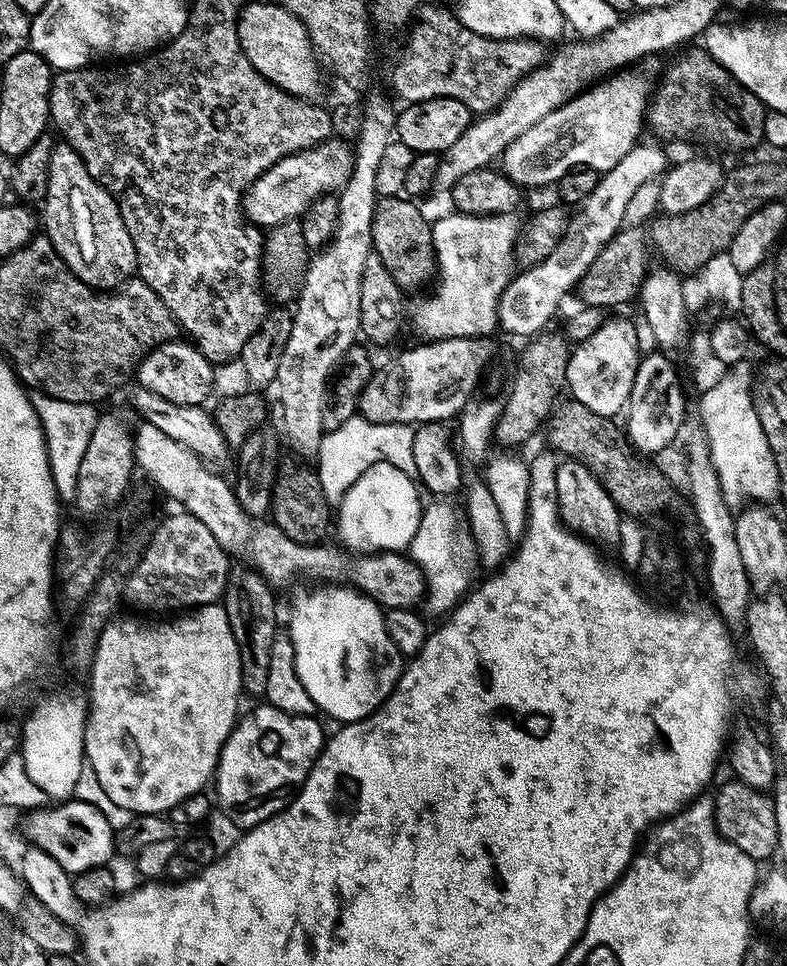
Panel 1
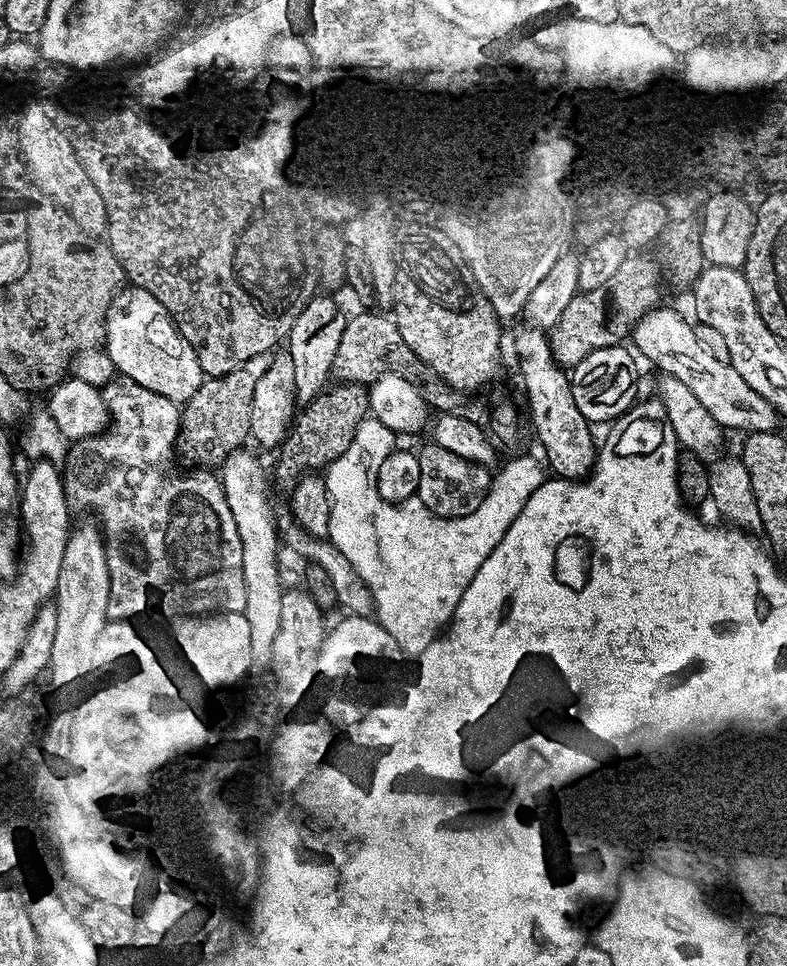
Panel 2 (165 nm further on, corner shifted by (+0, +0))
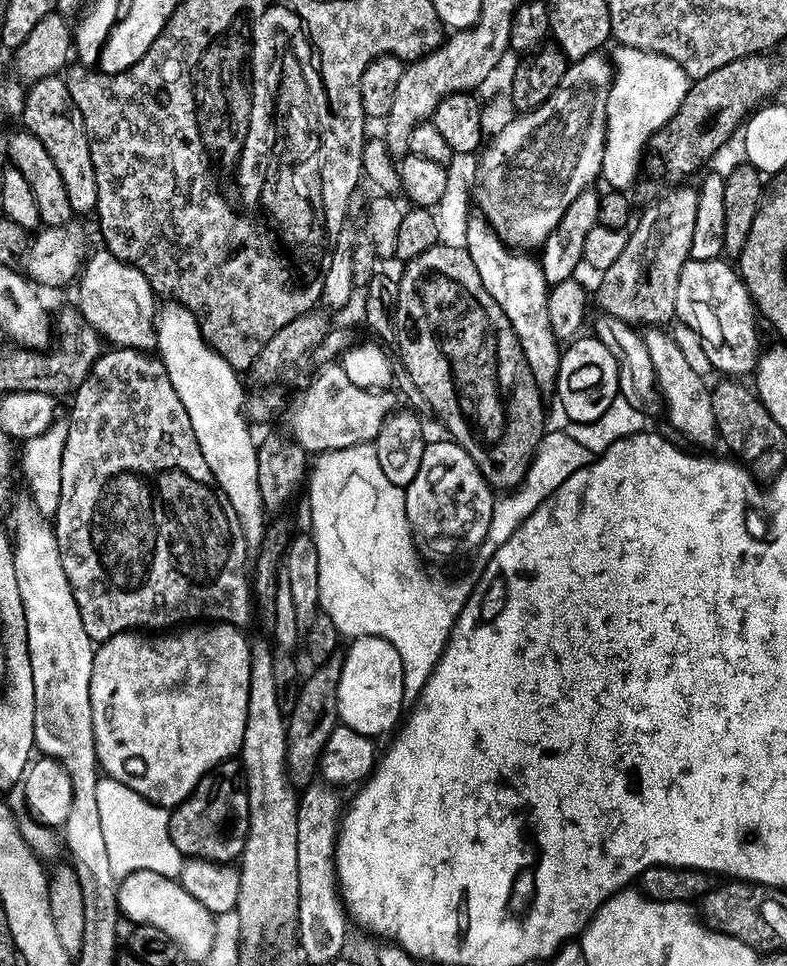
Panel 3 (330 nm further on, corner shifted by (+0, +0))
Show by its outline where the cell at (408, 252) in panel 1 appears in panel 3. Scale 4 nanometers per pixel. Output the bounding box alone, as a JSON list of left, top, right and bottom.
[395,243,546,490]

